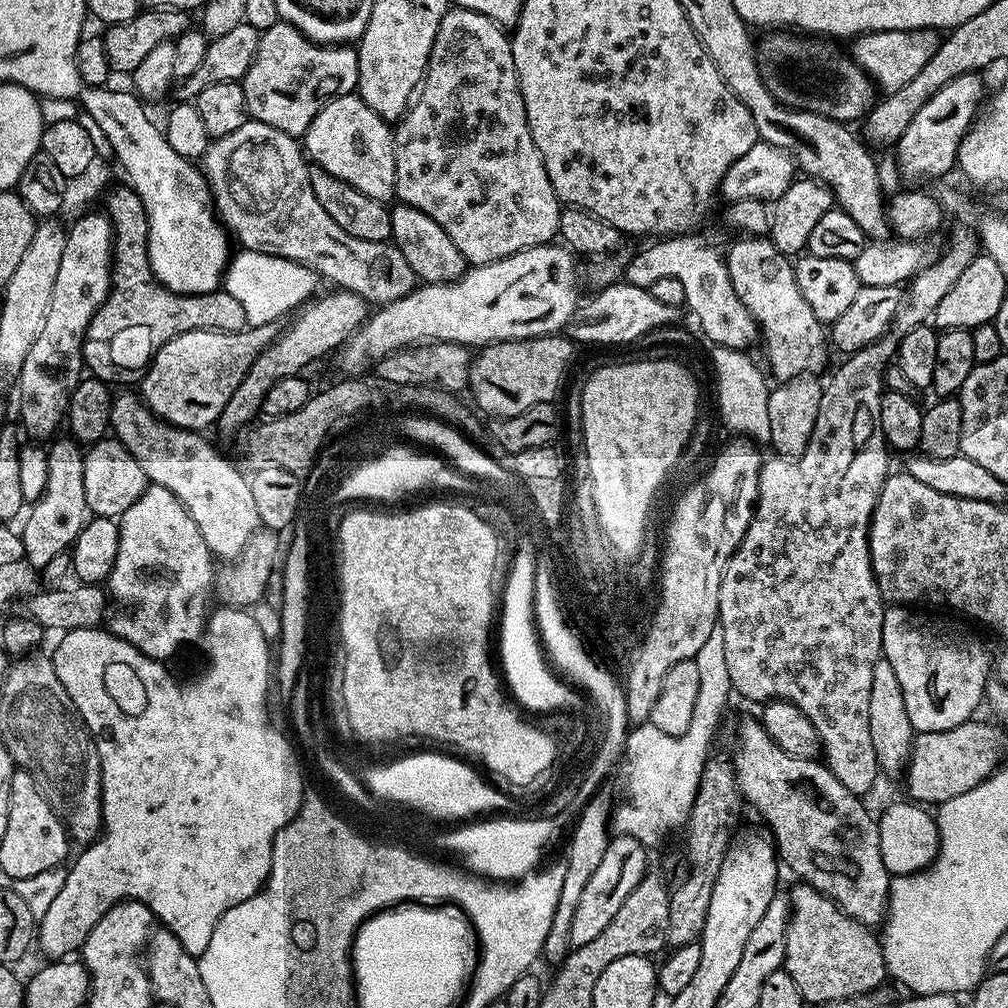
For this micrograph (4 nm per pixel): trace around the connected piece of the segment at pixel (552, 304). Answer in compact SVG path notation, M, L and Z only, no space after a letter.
M539 244L536 248L527 248L498 262L477 264L469 267L460 280L449 284L424 284L400 298L398 302L377 307L339 349L340 364L348 371L345 373L360 374L368 363L371 365L379 362L383 356L413 344L441 340L465 346L483 346L503 340L529 340L539 336L551 336L567 329L570 318L578 307L576 284L572 281L572 271L576 264L572 261L573 253L567 247L556 247L552 244Z

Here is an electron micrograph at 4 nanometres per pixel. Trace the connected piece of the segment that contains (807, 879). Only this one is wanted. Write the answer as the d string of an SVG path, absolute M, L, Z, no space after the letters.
M759 719L748 720L740 728L740 745L734 755L737 786L740 795L750 805L753 804L764 815L766 823L772 827L774 841L783 867L797 877L797 881L818 889L824 896L837 904L850 918L869 926L883 925L888 911L888 885L890 873L882 862L880 826L875 815L868 813L865 801L854 795L838 778L834 778L828 765L819 759L794 758L778 746L770 734L766 734Z

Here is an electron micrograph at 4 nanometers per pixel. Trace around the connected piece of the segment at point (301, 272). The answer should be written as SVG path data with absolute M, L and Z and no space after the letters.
M240 250L228 261L222 281L223 291L230 294L246 310L246 325L250 328L283 321L287 312L295 313L317 295L318 277L313 268L265 252Z

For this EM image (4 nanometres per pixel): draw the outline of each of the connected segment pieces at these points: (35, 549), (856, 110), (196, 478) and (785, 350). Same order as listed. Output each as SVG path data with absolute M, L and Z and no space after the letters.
M53 439L47 449L46 490L42 490L42 498L35 500L23 517L24 559L37 570L44 568L56 554L64 554L71 549L90 516L86 506L86 490L82 490L84 452L77 441L60 439Z
M772 30L764 41L759 41L755 49L756 63L760 66L760 76L770 94L776 99L777 104L785 108L797 108L800 112L813 112L831 120L853 122L859 118L867 117L873 103L874 85L856 61L847 51L839 52L833 41L828 38L817 38L812 34L797 34L792 30Z
M117 395L112 401L111 431L142 466L149 481L174 494L194 518L198 534L213 557L236 558L261 527L251 479L243 476L210 441L191 428L167 424L148 409L139 395Z
M736 238L729 248L726 248L726 259L728 262L728 273L730 282L734 286L734 294L742 298L742 306L746 308L754 318L758 329L759 339L764 340L764 356L768 359L767 371L777 377L780 382L796 379L797 376L812 376L820 374L824 363L828 360L830 344L826 339L825 325L814 318L814 310L810 310L806 298L802 298L802 290L798 290L796 281L796 270L793 261L777 250L768 238Z

